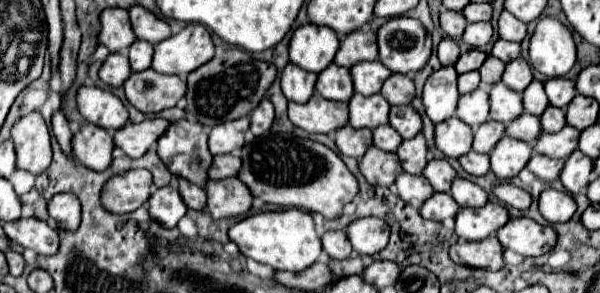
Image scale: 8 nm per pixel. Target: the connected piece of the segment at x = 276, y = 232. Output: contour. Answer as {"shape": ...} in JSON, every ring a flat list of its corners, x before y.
{"shape":[[285,209,285,211,269,211,251,215,229,229,231,241,235,241,245,257,253,257,259,263,271,265,277,271,303,271,313,265,323,249,321,239,315,233,313,217,299,209]]}

